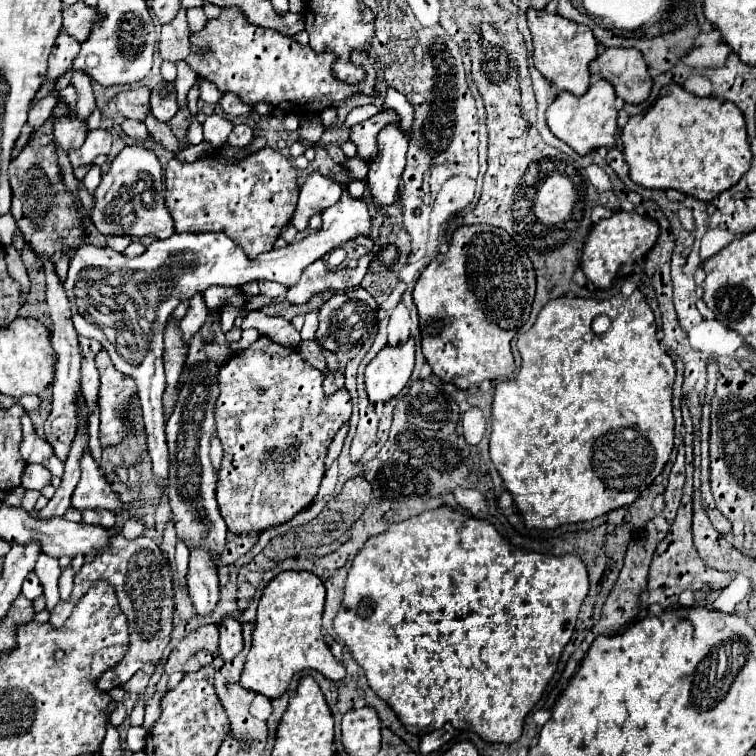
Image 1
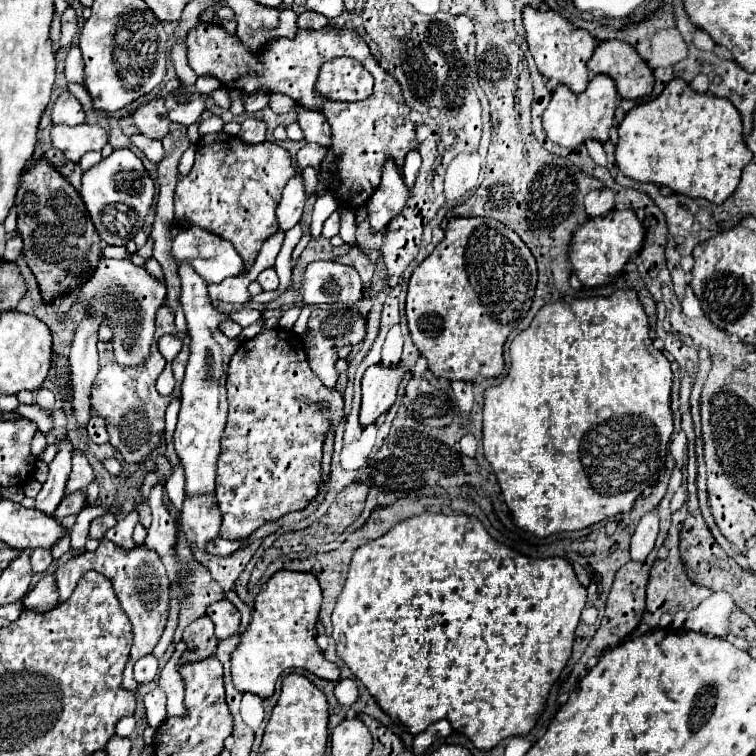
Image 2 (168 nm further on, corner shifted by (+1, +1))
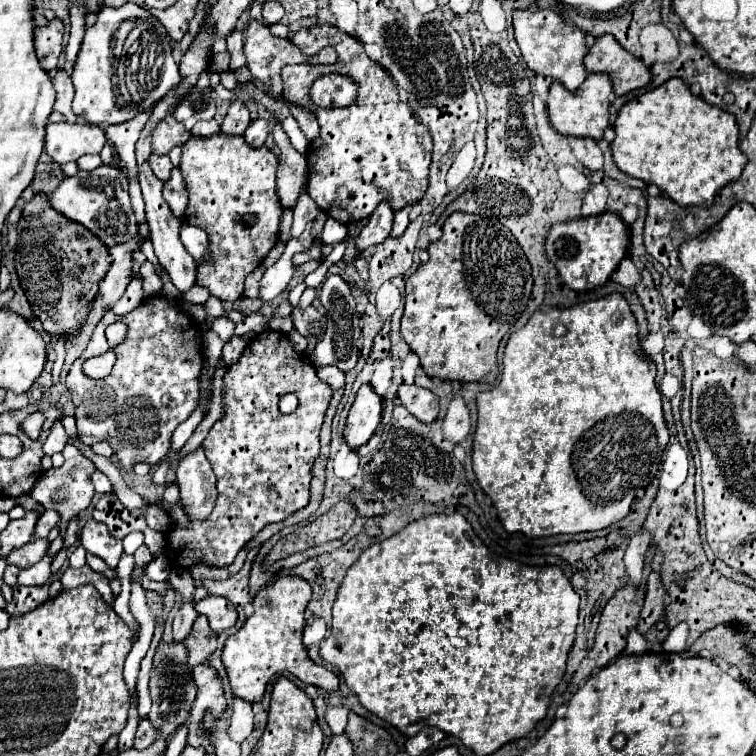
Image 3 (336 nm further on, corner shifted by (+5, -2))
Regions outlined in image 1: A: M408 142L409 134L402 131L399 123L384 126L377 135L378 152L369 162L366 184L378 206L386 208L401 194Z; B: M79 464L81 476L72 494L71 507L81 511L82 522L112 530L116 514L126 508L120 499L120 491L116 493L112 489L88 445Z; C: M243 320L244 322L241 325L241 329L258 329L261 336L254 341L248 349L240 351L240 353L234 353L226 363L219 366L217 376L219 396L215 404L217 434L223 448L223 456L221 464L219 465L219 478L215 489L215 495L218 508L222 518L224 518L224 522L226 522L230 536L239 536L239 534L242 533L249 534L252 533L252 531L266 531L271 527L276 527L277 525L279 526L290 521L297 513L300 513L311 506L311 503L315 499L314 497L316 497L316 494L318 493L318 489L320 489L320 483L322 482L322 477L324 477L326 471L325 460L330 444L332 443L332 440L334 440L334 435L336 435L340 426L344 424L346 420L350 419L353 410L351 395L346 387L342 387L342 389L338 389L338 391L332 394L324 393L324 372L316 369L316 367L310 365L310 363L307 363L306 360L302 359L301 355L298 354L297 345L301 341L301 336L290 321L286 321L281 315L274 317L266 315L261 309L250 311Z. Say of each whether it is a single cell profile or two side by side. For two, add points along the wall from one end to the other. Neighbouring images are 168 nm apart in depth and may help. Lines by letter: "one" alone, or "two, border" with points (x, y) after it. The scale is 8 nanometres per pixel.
A: one
B: two, border (81, 511), (84, 508), (107, 508), (115, 514)
C: two, border (261, 335), (265, 334), (283, 345), (296, 348)

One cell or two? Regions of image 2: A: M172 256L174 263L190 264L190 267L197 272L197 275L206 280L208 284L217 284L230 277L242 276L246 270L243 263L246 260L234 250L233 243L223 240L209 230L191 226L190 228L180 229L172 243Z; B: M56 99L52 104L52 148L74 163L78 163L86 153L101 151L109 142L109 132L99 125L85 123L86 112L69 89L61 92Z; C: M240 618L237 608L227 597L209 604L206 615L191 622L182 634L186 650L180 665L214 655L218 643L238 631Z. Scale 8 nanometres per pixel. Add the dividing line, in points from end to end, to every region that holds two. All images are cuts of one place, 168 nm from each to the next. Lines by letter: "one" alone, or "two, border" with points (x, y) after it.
A: one
B: two, border (84, 123), (72, 125), (66, 123), (52, 124)
C: two, border (206, 614), (213, 624), (213, 631), (218, 642)

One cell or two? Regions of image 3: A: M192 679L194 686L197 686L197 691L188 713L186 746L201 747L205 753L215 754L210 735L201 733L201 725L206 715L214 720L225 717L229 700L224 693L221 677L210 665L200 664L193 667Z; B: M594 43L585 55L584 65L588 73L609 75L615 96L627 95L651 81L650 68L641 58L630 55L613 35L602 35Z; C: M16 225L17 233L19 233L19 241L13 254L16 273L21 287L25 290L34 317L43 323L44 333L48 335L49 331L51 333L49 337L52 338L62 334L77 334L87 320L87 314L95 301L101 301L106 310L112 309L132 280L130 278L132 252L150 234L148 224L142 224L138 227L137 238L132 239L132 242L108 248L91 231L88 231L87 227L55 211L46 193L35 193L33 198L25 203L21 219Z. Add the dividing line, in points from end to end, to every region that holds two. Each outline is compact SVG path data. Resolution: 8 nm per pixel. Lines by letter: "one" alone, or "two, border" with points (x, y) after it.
A: one
B: one
C: two, border (108, 248), (111, 261), (105, 274), (98, 282), (95, 295), (97, 300)

